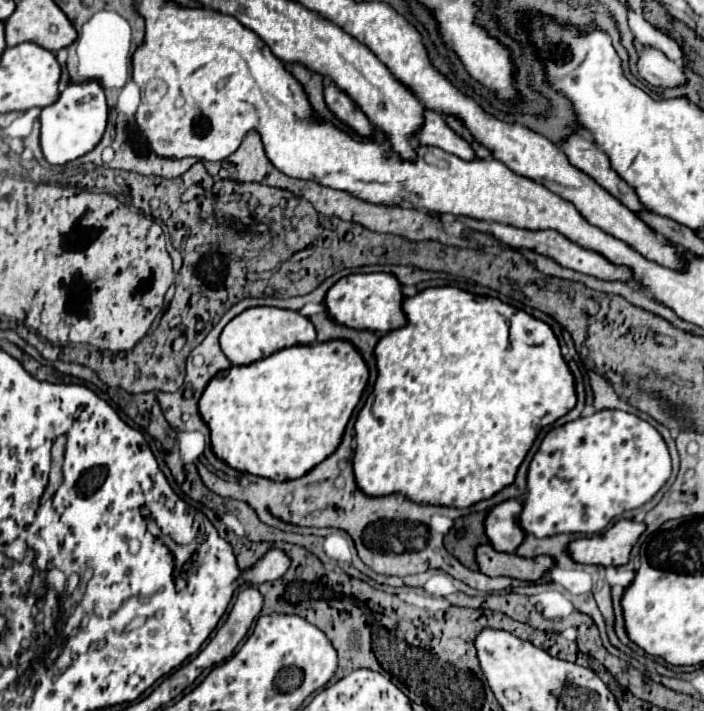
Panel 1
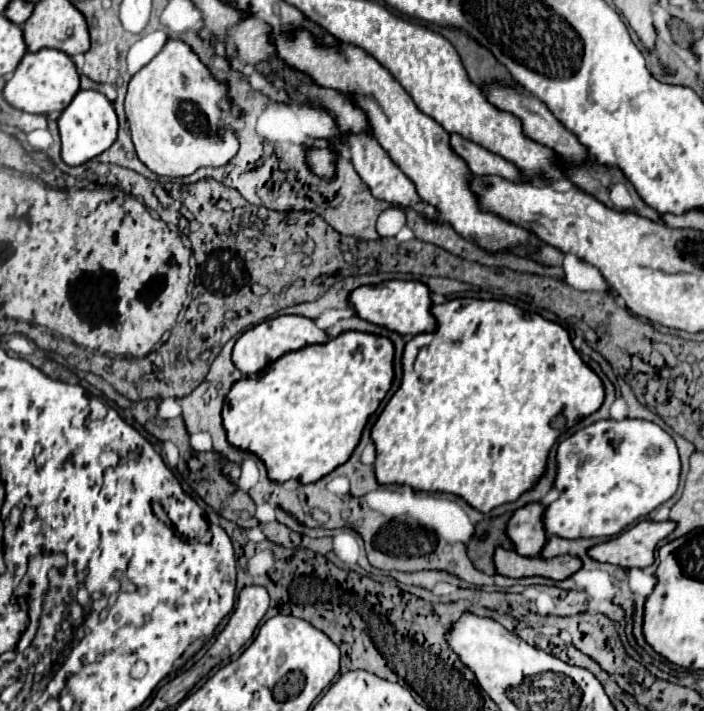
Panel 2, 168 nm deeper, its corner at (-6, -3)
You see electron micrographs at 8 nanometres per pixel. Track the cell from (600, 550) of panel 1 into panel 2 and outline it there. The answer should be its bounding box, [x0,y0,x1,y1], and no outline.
[588,522,676,568]

